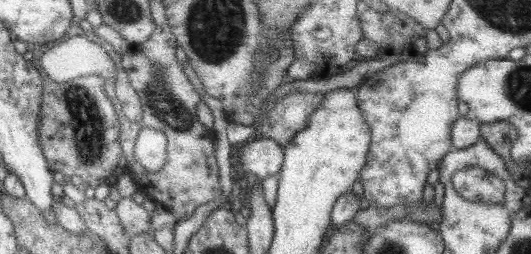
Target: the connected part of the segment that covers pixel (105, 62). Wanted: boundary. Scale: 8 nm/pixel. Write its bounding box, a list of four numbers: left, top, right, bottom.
[39,35,116,105]

